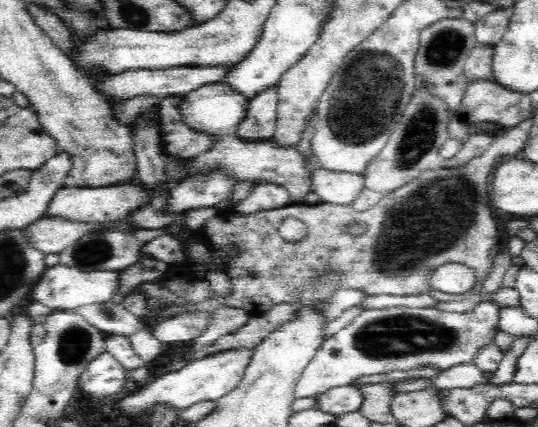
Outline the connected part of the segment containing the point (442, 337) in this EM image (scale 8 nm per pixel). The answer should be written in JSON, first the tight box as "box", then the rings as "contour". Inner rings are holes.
{"box":[296,297,500,398],"contour":[[[486,297],[467,313],[451,313],[435,307],[412,308],[390,307],[387,309],[362,310],[347,327],[339,329],[335,335],[325,339],[317,354],[301,375],[296,386],[297,398],[319,396],[337,387],[351,386],[360,377],[385,375],[392,371],[411,371],[416,367],[431,367],[443,372],[456,365],[472,363],[477,355],[489,346],[494,346],[495,333],[499,331],[500,309],[495,302]]]}

